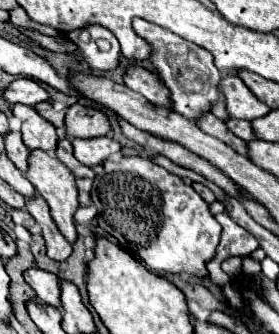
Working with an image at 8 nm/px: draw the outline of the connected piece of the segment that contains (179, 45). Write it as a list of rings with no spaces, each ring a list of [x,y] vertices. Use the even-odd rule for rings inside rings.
[[[134,18],[132,24],[134,24],[136,34],[152,46],[150,62],[156,68],[164,86],[170,90],[172,108],[192,122],[196,122],[198,118],[208,114],[212,110],[212,106],[218,100],[222,100],[222,94],[220,94],[222,74],[220,74],[220,70],[216,70],[212,54],[208,50],[204,50],[202,46],[196,46],[176,34],[170,34],[170,30],[164,30],[156,24],[150,24],[142,18]]]

